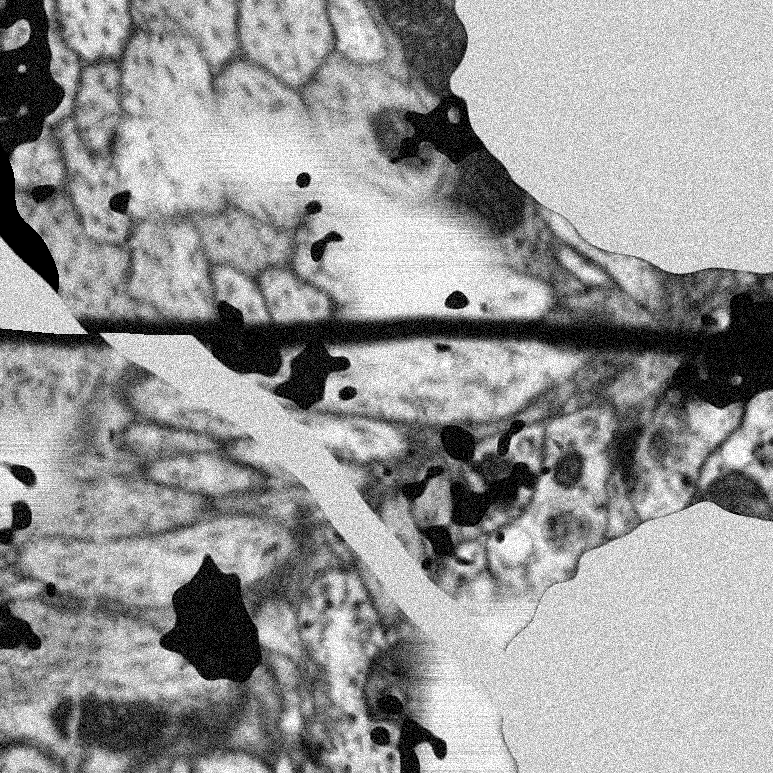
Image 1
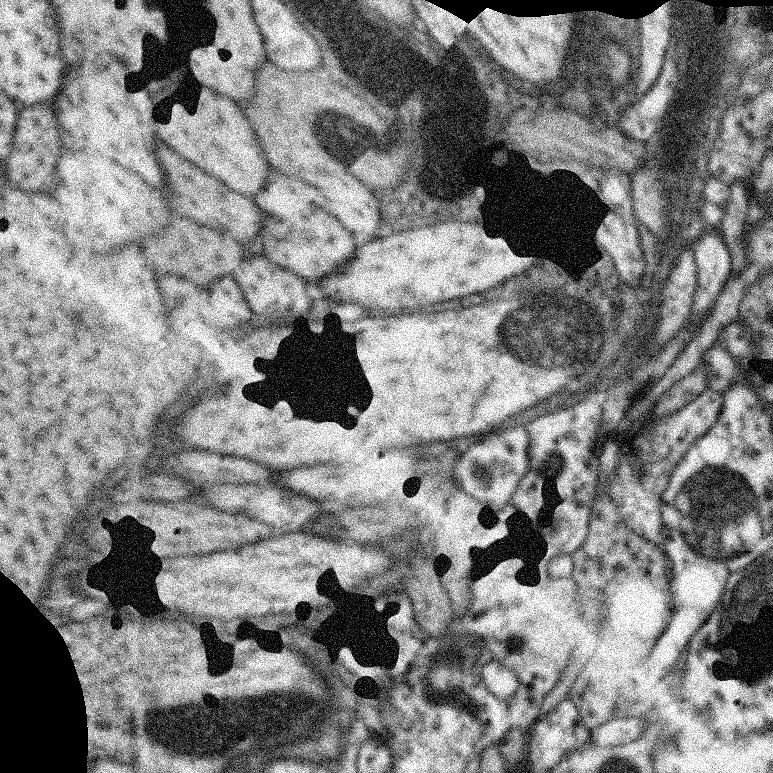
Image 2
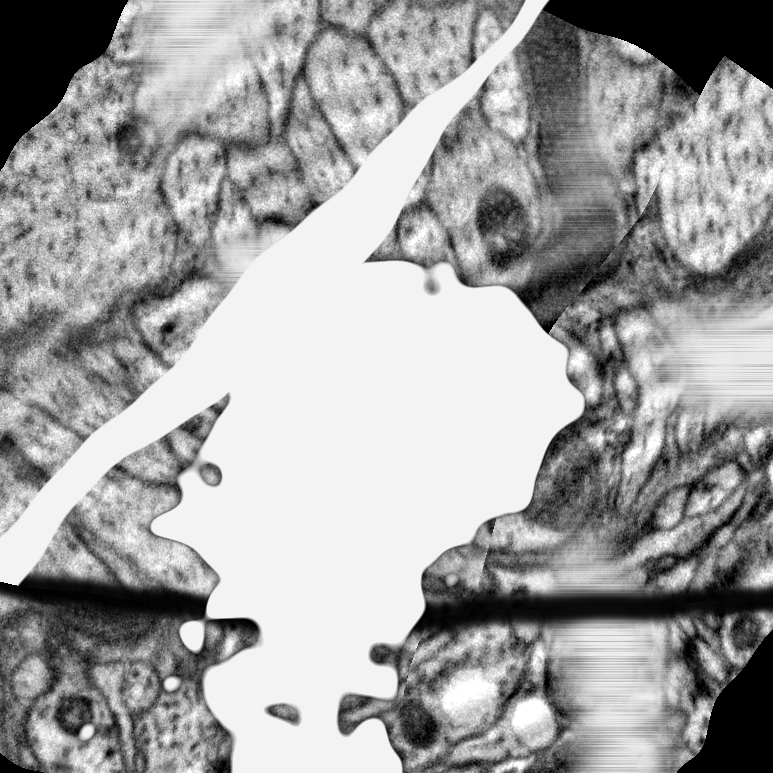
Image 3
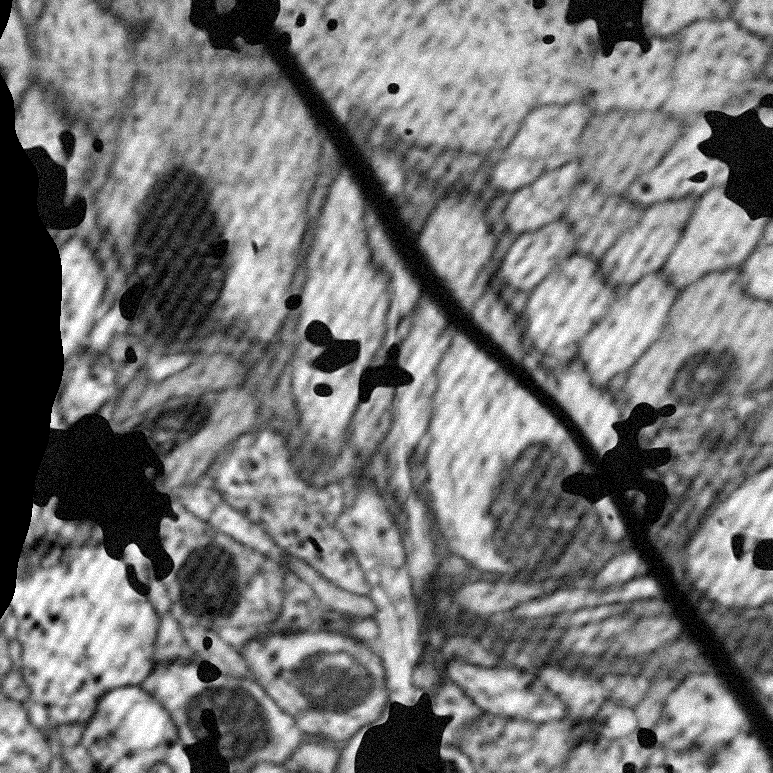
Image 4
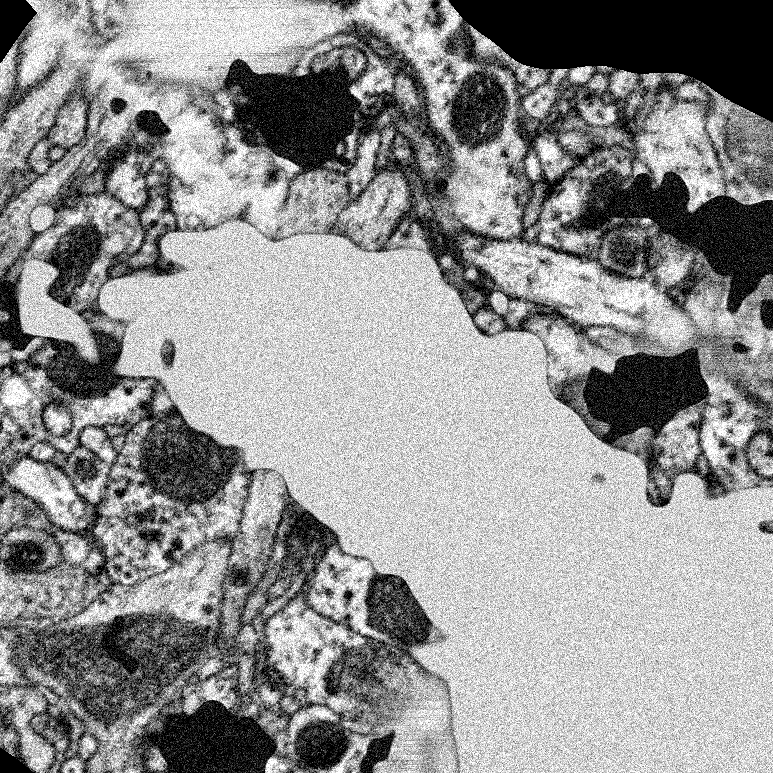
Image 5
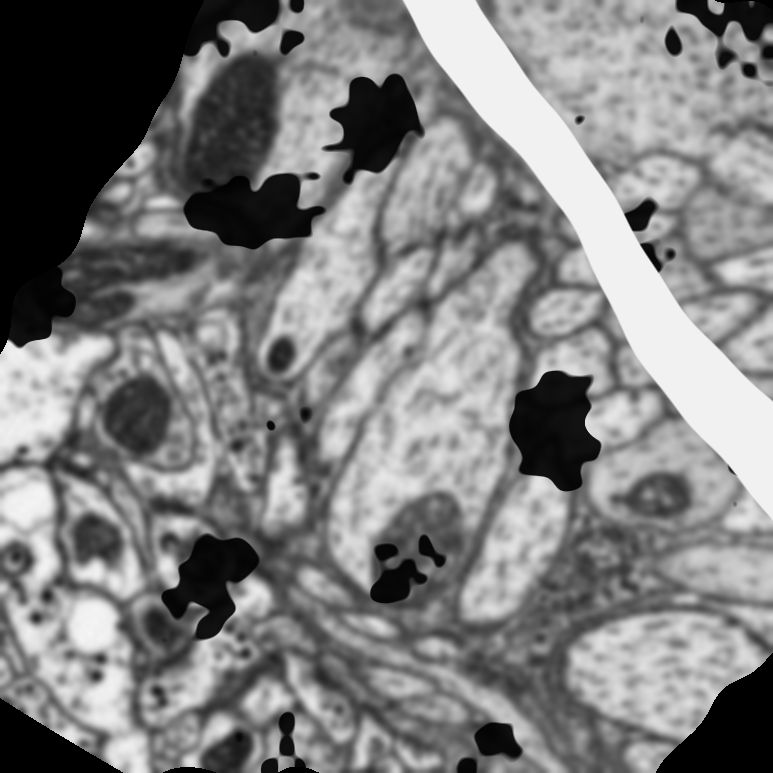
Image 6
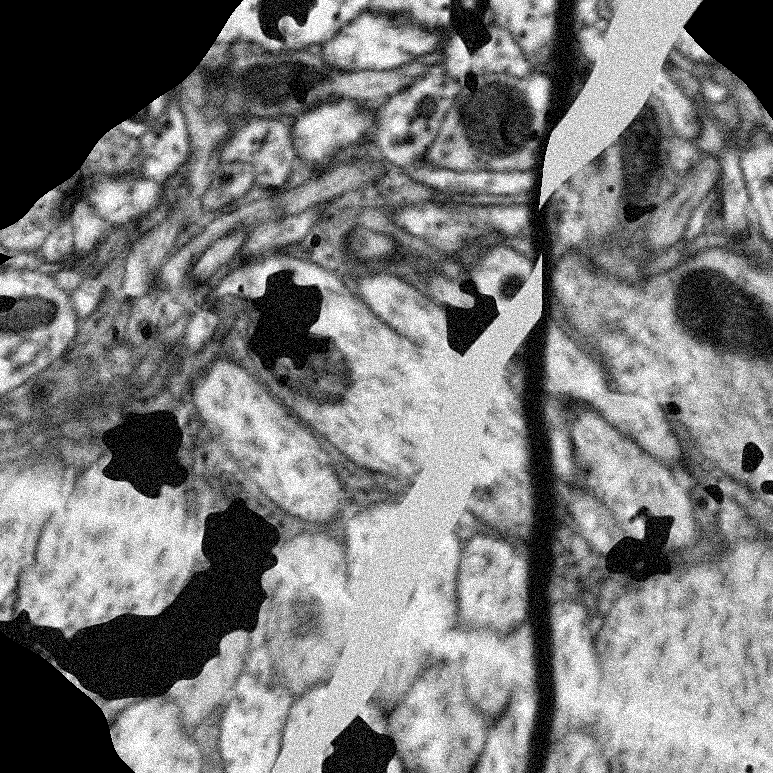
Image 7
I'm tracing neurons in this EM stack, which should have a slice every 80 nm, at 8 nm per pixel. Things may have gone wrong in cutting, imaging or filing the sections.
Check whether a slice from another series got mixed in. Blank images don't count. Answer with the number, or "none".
5

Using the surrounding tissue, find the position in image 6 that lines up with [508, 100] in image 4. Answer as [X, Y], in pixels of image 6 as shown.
[651, 135]

